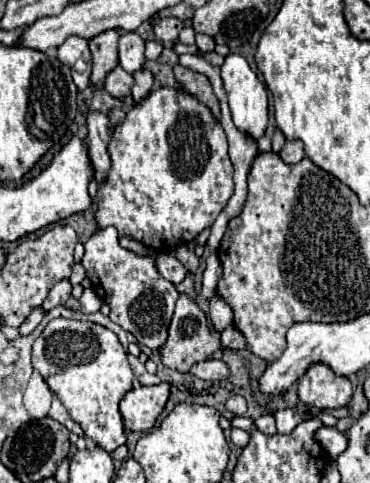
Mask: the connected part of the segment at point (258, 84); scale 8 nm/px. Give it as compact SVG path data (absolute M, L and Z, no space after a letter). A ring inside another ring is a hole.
M229 54L221 66L221 78L223 78L223 88L229 98L229 110L233 116L235 126L249 134L251 138L259 140L265 134L267 128L267 90L263 82L257 78L257 74L249 68L247 60L239 54Z

